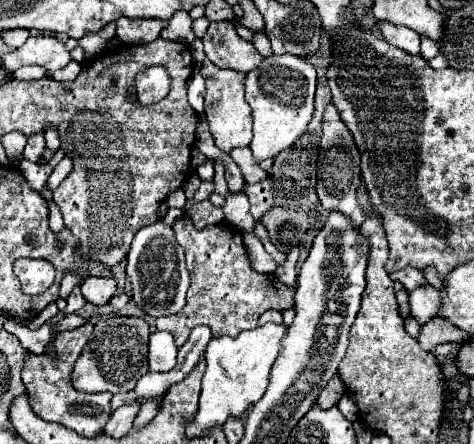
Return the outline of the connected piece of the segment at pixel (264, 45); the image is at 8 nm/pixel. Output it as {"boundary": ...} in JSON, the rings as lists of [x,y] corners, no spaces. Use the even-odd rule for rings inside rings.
{"boundary":[[[254,32],[254,38],[252,40],[255,48],[263,55],[263,58],[273,54],[270,41],[263,32]]]}

